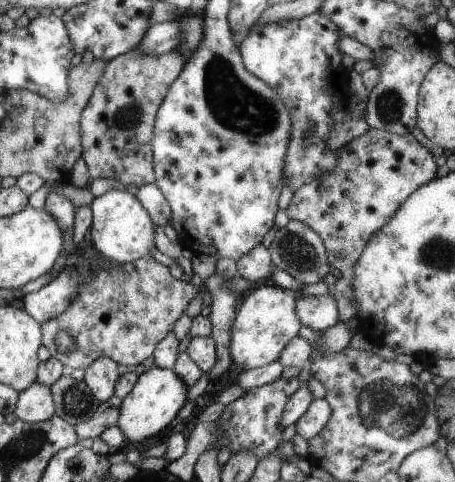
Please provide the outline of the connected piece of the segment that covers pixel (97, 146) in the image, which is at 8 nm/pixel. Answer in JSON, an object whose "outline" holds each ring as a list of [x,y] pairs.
{"outline":[[[133,49],[109,61],[80,120],[82,158],[90,178],[111,178],[137,187],[156,182],[153,164],[156,114],[186,60],[179,49],[161,56],[143,56],[141,50]]]}

